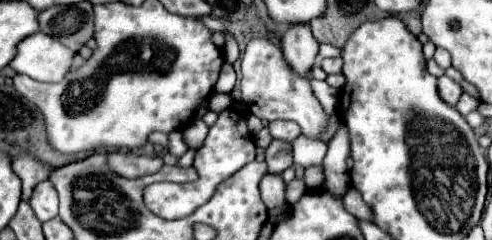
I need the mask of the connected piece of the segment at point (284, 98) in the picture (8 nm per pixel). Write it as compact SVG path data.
M253 38L243 54L241 60L241 90L243 90L243 104L249 108L251 114L265 120L293 120L301 126L303 136L319 138L319 134L327 126L327 114L319 106L319 100L313 96L311 80L299 78L295 70L283 58L279 46L275 46L269 38Z

